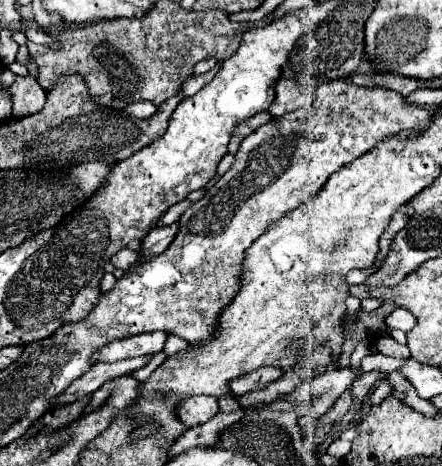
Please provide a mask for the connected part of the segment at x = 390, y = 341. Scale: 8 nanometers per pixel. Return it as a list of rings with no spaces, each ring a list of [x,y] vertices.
[[[380,336],[378,338],[378,350],[382,352],[382,354],[386,354],[386,356],[392,356],[392,358],[410,358],[410,350],[408,350],[408,346],[400,346],[394,338],[390,338],[390,336]]]

